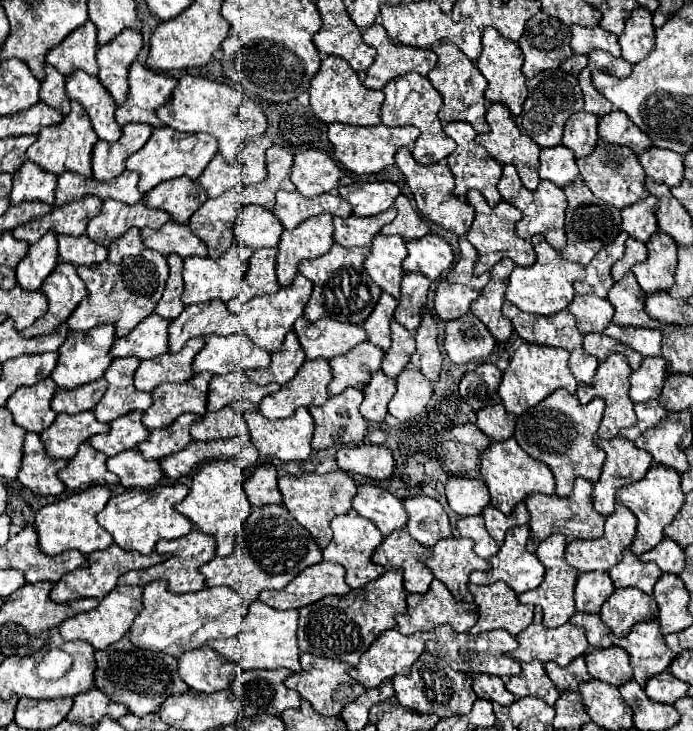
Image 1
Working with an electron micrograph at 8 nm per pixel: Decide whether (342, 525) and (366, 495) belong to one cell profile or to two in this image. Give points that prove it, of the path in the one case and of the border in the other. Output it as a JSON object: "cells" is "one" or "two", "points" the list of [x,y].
{"cells":"two","points":[[353,512],[363,516],[363,518],[372,520],[384,537]]}

